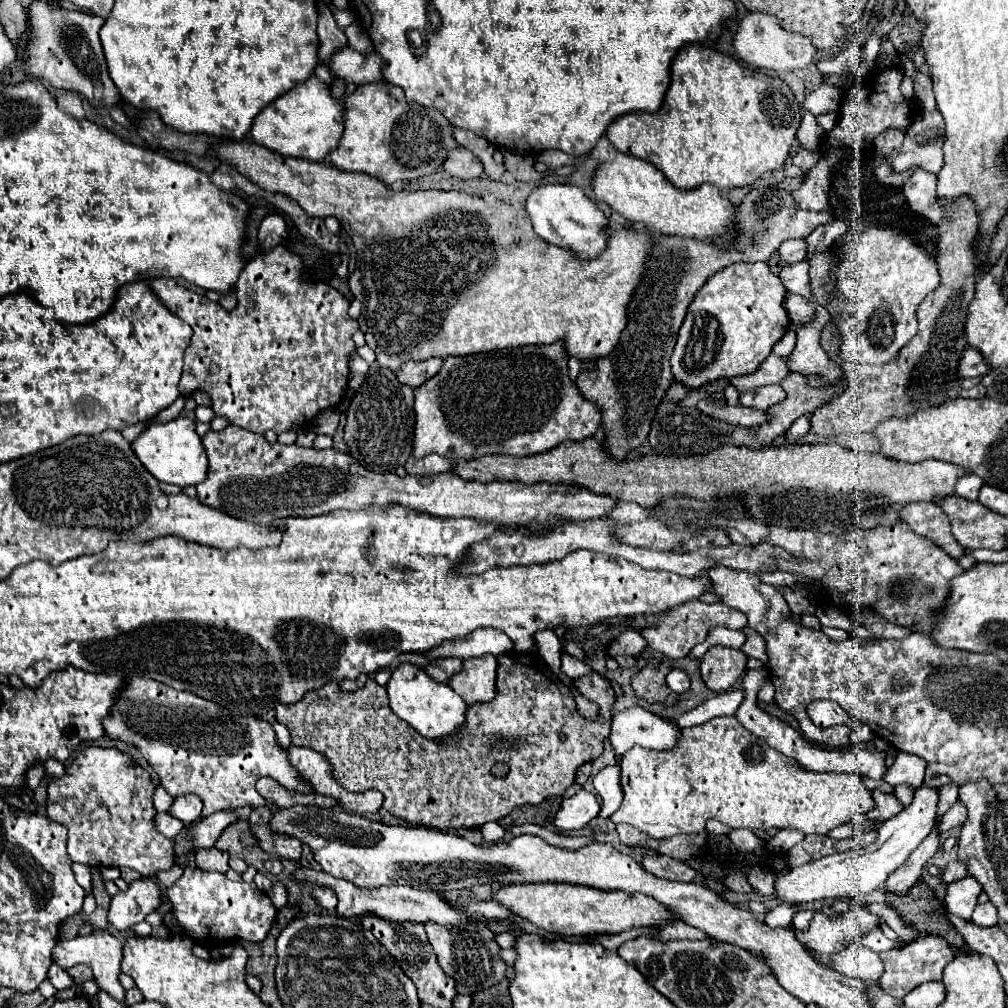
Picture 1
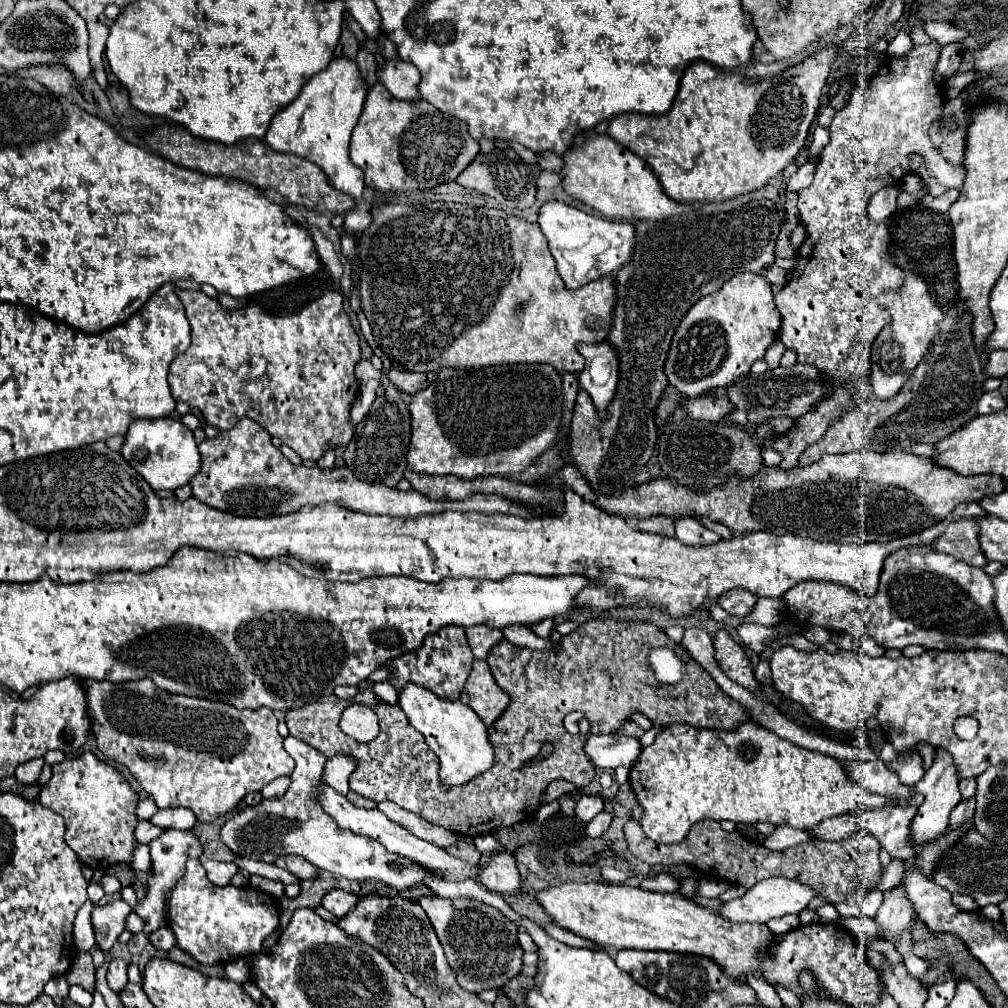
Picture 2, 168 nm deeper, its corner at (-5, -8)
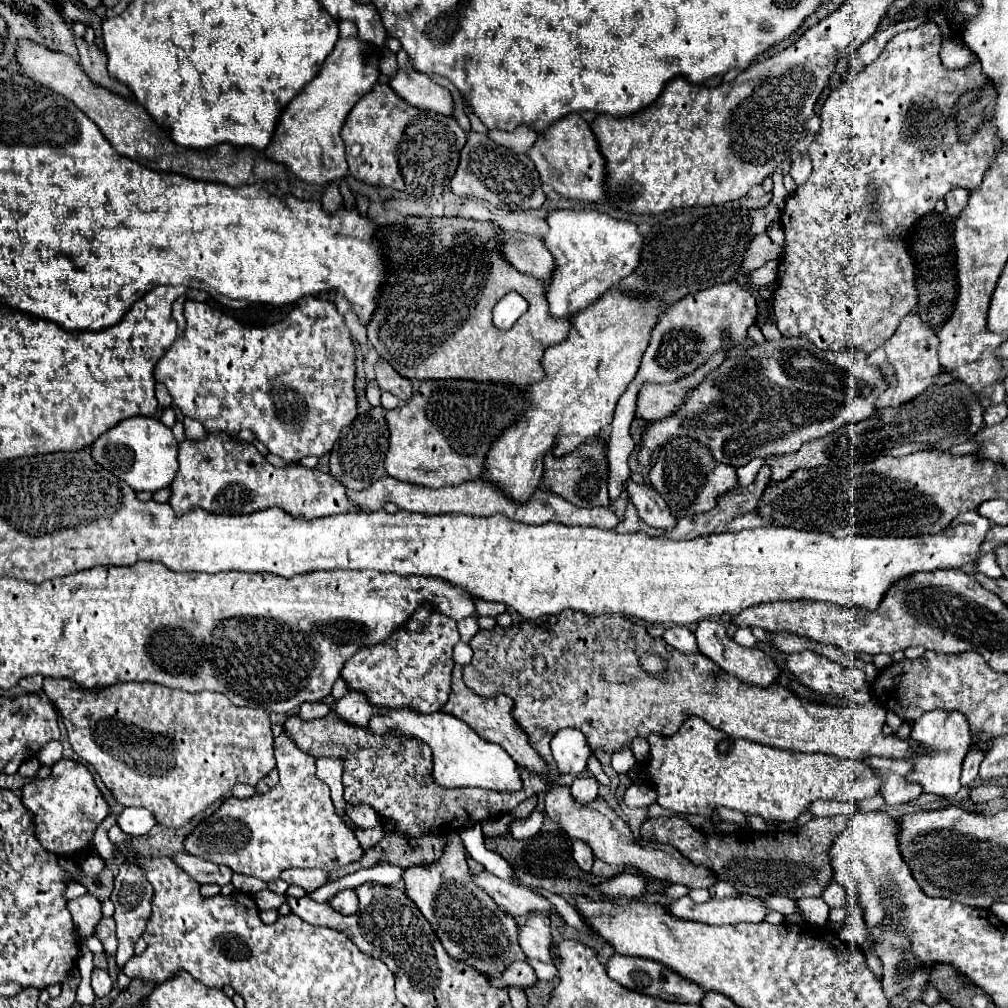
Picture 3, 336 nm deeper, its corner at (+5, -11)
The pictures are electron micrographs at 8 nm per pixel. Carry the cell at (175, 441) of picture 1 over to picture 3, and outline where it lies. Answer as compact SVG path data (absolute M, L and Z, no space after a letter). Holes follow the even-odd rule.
M130 417L100 435L92 445L92 459L120 477L134 491L158 491L168 487L178 473L178 443L172 431L154 417Z

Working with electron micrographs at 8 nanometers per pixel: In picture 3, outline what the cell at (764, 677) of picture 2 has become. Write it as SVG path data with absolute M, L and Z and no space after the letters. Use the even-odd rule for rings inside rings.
M736 629L734 637L732 637L738 645L744 645L744 647L756 647L756 637L752 635L750 629Z

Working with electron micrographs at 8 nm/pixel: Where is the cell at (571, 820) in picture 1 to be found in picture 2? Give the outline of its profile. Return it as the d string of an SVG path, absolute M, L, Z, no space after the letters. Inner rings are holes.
M582 796L582 798L576 802L574 812L576 812L576 818L578 818L580 822L588 824L596 814L602 812L602 808L604 808L602 798L598 798L598 796Z

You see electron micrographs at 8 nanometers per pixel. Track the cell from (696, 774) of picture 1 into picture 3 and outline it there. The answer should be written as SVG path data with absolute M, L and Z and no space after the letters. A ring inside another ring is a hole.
M700 717L686 719L676 735L652 735L648 743L650 761L642 765L642 775L658 791L658 803L674 813L710 817L714 807L724 805L762 819L794 821L816 799L862 801L880 789L880 779L866 761L774 749L736 739L710 727Z

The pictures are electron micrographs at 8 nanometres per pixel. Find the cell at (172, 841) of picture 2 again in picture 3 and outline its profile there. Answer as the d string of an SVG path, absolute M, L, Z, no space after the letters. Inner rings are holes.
M122 863L118 867L118 875L114 877L114 891L110 895L112 903L114 903L114 915L112 919L116 921L116 937L118 937L118 951L116 951L116 963L118 963L118 987L126 987L130 983L130 977L124 975L124 965L128 963L128 959L134 955L134 945L136 941L142 937L142 931L148 923L148 915L150 915L150 899L152 899L152 885L148 885L148 879L144 877L142 869L136 865L128 865Z

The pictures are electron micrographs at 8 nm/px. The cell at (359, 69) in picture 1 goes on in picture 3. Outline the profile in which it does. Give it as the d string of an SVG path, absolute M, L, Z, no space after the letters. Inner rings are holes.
M400 69L396 77L390 79L390 87L412 107L434 111L440 115L454 115L454 97L452 93L434 83L430 77L418 71L404 71Z

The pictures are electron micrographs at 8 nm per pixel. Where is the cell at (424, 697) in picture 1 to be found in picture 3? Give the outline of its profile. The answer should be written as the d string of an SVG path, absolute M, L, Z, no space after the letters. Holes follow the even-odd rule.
M392 709L388 715L382 715L378 717L376 721L370 721L368 723L370 731L384 737L384 735L400 735L404 733L406 737L412 737L412 739L420 739L424 741L432 753L434 753L434 771L432 771L432 777L436 779L436 783L444 785L444 787L482 787L482 789L492 789L492 791L518 791L522 787L522 779L520 779L520 773L518 773L518 765L516 761L512 761L512 757L500 749L498 745L494 743L488 743L484 739L480 739L468 725L464 725L464 721L448 715L448 713L430 713L430 715L420 715L412 709Z

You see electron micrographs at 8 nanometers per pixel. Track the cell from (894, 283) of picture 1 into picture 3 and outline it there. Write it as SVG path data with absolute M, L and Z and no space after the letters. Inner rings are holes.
M910 313L900 321L900 327L896 329L896 333L880 349L870 353L868 363L874 367L880 367L886 381L890 383L890 387L876 399L876 409L904 405L916 399L916 395L922 395L932 385L936 385L936 375L940 373L938 337L934 335L932 329L928 329L922 323L918 313Z

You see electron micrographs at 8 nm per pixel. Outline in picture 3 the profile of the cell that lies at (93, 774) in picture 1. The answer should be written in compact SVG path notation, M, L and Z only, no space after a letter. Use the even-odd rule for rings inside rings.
M60 759L46 779L32 779L22 787L22 803L34 815L34 831L40 845L56 855L70 857L92 845L94 829L108 815L108 805L98 791L92 773L76 761Z

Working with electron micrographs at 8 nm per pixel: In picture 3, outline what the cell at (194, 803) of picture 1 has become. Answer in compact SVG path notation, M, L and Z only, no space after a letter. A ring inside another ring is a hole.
M124 807L124 811L118 815L116 825L130 837L146 835L154 825L154 817L150 815L148 809L138 809L138 807Z

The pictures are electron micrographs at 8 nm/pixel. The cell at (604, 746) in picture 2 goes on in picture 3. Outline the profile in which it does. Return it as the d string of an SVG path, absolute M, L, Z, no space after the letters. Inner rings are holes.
M560 729L550 741L550 749L558 771L570 775L582 773L586 769L586 759L592 757L592 749L576 729Z

